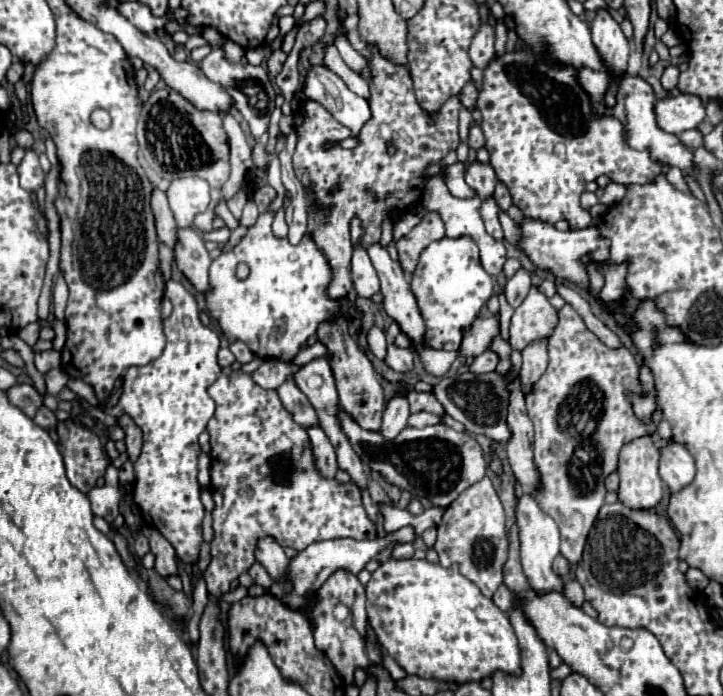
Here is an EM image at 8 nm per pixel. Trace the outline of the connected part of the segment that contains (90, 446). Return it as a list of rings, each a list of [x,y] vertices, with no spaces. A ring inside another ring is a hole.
[[[60,422],[56,430],[70,484],[84,494],[90,492],[110,464],[98,436],[84,426],[76,426],[74,422]]]

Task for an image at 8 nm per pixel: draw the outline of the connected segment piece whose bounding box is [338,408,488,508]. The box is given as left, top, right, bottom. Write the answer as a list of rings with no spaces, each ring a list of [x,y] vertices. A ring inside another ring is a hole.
[[[342,408],[338,416],[344,434],[352,440],[352,448],[356,448],[356,454],[370,470],[380,472],[388,484],[408,490],[410,494],[428,500],[432,506],[448,508],[448,504],[452,504],[468,486],[486,476],[488,462],[484,452],[468,432],[456,432],[446,424],[426,428],[406,426],[394,440],[384,440],[380,432],[362,430]]]

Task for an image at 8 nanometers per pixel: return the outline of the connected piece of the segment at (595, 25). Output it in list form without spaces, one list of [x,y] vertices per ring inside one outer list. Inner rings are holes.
[[[602,8],[596,12],[590,30],[592,30],[592,42],[598,48],[600,56],[604,58],[606,66],[612,70],[616,78],[622,76],[626,72],[630,46],[622,34],[620,24],[610,16],[606,8]]]

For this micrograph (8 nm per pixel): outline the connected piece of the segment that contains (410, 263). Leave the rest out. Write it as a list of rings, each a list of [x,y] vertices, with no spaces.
[[[424,212],[422,220],[418,226],[414,226],[404,238],[398,240],[396,248],[398,248],[398,258],[400,258],[400,266],[404,268],[404,272],[412,274],[412,270],[416,268],[418,256],[420,252],[434,240],[444,238],[444,222],[440,218],[438,212]]]

